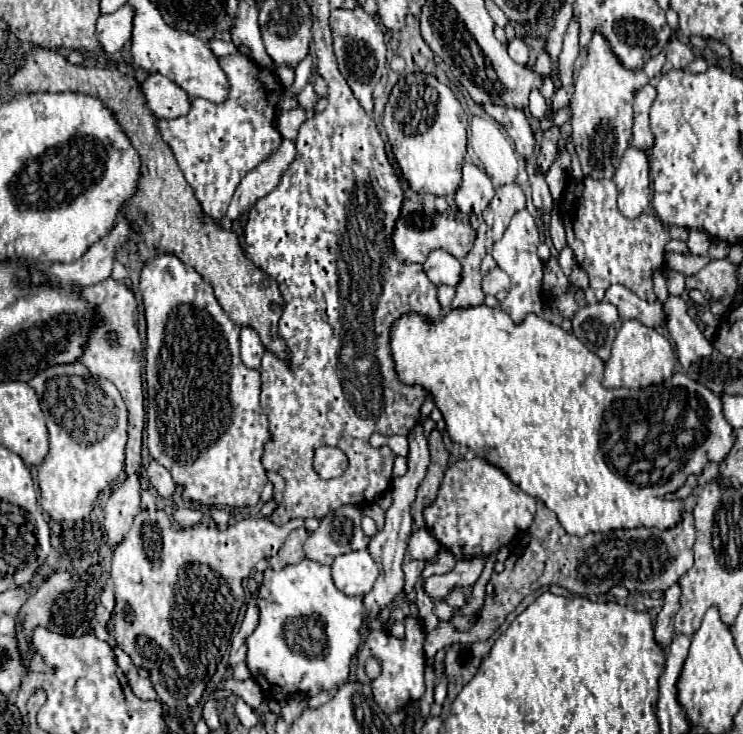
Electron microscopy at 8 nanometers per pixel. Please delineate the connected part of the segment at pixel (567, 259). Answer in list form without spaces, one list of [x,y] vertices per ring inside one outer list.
[[[565,247],[565,249],[559,253],[559,265],[561,265],[561,269],[565,271],[565,275],[571,275],[573,265],[575,265],[575,259],[573,259],[573,251],[571,251],[569,247]]]

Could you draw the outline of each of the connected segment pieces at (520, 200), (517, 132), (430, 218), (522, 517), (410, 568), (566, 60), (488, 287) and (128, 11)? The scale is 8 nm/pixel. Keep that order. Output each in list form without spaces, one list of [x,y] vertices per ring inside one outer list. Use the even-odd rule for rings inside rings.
[[[517,183],[511,185],[501,185],[483,211],[483,219],[487,223],[487,239],[499,241],[511,221],[511,217],[519,211],[525,209],[525,195]]]
[[[493,105],[483,107],[483,109],[507,129],[509,137],[513,139],[513,143],[517,147],[517,153],[529,161],[535,151],[535,137],[533,137],[533,131],[531,131],[529,121],[523,115],[523,111],[513,111],[507,107],[493,107]]]
[[[405,199],[401,209],[401,219],[397,221],[397,227],[393,233],[393,243],[395,243],[397,259],[401,259],[403,263],[419,263],[419,253],[425,259],[425,255],[433,249],[445,249],[447,253],[451,253],[455,259],[461,261],[471,251],[475,237],[477,237],[477,231],[471,227],[471,223],[463,223],[451,215],[437,213],[437,211],[427,215],[419,201]]]
[[[483,457],[461,459],[445,471],[445,479],[431,505],[425,507],[423,517],[427,529],[451,549],[457,559],[485,557],[497,553],[507,545],[517,531],[525,531],[535,517],[537,501],[521,491],[497,465]]]
[[[427,559],[427,561],[409,561],[403,565],[403,571],[405,571],[405,591],[403,593],[411,593],[417,579],[421,577],[421,571],[425,569],[425,563],[435,563],[437,559]]]
[[[573,17],[565,39],[563,39],[563,49],[559,55],[559,79],[563,83],[563,89],[571,95],[573,93],[573,71],[575,71],[575,63],[579,57],[581,45],[579,45],[579,19]]]
[[[499,267],[491,269],[483,275],[483,293],[491,297],[499,297],[503,291],[509,291],[509,277]]]
[[[125,3],[115,13],[101,15],[97,19],[97,39],[105,53],[119,51],[131,39],[133,17],[135,17],[135,9]]]

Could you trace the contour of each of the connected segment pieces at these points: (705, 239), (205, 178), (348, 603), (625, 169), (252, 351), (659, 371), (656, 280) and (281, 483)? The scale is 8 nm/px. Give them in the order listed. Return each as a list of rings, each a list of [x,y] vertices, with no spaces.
[[[691,229],[691,235],[687,239],[687,247],[695,255],[705,255],[707,253],[707,247],[709,247],[709,241],[711,241],[711,237],[709,237],[707,231]]]
[[[241,53],[221,57],[221,67],[231,83],[229,99],[225,103],[215,105],[205,99],[193,99],[189,115],[159,121],[161,135],[171,147],[203,211],[217,221],[227,213],[239,181],[275,153],[283,139],[275,129],[275,109],[283,87],[273,71],[259,67],[253,59]]]
[[[303,559],[301,563],[287,565],[281,571],[267,569],[263,583],[259,585],[257,605],[259,625],[247,639],[247,667],[253,679],[261,685],[265,697],[283,701],[287,699],[287,695],[293,695],[297,691],[311,697],[319,691],[333,691],[347,679],[351,657],[361,645],[365,607],[363,597],[349,597],[335,587],[329,565]]]
[[[629,145],[613,181],[619,189],[619,209],[625,217],[635,219],[649,209],[649,159],[645,151]]]
[[[243,327],[241,329],[241,359],[243,359],[243,363],[251,369],[259,369],[263,353],[265,353],[265,347],[259,339],[259,333],[251,327]]]
[[[637,319],[623,321],[611,349],[611,357],[605,363],[605,375],[603,375],[603,385],[605,387],[647,387],[653,383],[663,383],[673,375],[675,367],[675,351],[665,335],[661,335],[657,329],[645,327]]]
[[[656,271],[653,275],[654,292],[661,303],[664,303],[668,296],[668,288],[665,278],[662,276],[661,271]]]
[[[267,472],[268,481],[273,484],[274,492],[273,499],[277,505],[279,505],[283,498],[283,493],[285,489],[285,480],[283,477],[276,472]]]

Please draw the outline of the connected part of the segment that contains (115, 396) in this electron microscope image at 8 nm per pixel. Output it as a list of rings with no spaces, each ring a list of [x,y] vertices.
[[[83,363],[49,367],[35,375],[29,385],[35,389],[49,429],[49,453],[39,467],[41,507],[53,521],[85,519],[97,495],[123,471],[127,417],[129,411],[117,387],[93,377]]]

